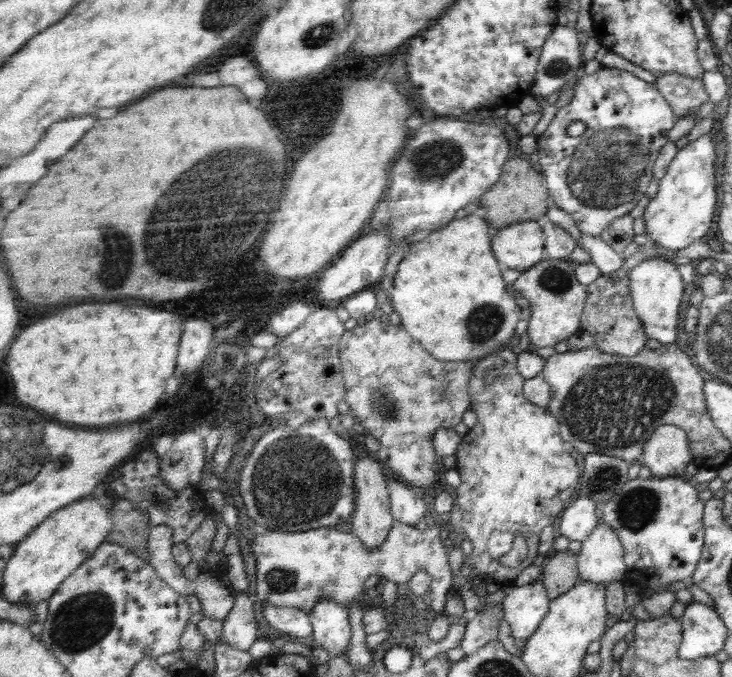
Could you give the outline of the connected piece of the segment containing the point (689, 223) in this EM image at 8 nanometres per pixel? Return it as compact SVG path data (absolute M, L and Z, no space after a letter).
M716 130L710 131L696 140L690 140L686 146L676 152L676 156L672 158L672 162L668 164L666 175L659 181L658 194L650 200L642 218L644 220L644 232L652 238L653 244L658 244L660 248L666 250L682 250L696 242L710 230L712 224L712 216L716 212L716 188L715 188L715 158L716 158L716 142L712 136Z

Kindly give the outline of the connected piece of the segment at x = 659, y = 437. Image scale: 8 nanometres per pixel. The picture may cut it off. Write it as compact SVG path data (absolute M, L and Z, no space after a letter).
M673 424L660 425L647 440L641 461L655 477L679 477L691 463L688 436Z

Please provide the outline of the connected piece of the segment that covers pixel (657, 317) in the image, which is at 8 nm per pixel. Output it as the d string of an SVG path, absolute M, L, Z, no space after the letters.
M660 258L646 259L630 271L629 280L631 299L647 336L660 344L674 343L678 338L679 308L685 293L685 282L680 277L676 264Z

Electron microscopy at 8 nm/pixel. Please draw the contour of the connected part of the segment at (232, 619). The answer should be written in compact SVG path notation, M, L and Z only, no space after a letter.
M246 600L236 603L232 614L224 621L223 634L230 646L248 651L258 642L261 637L256 616L256 604Z

